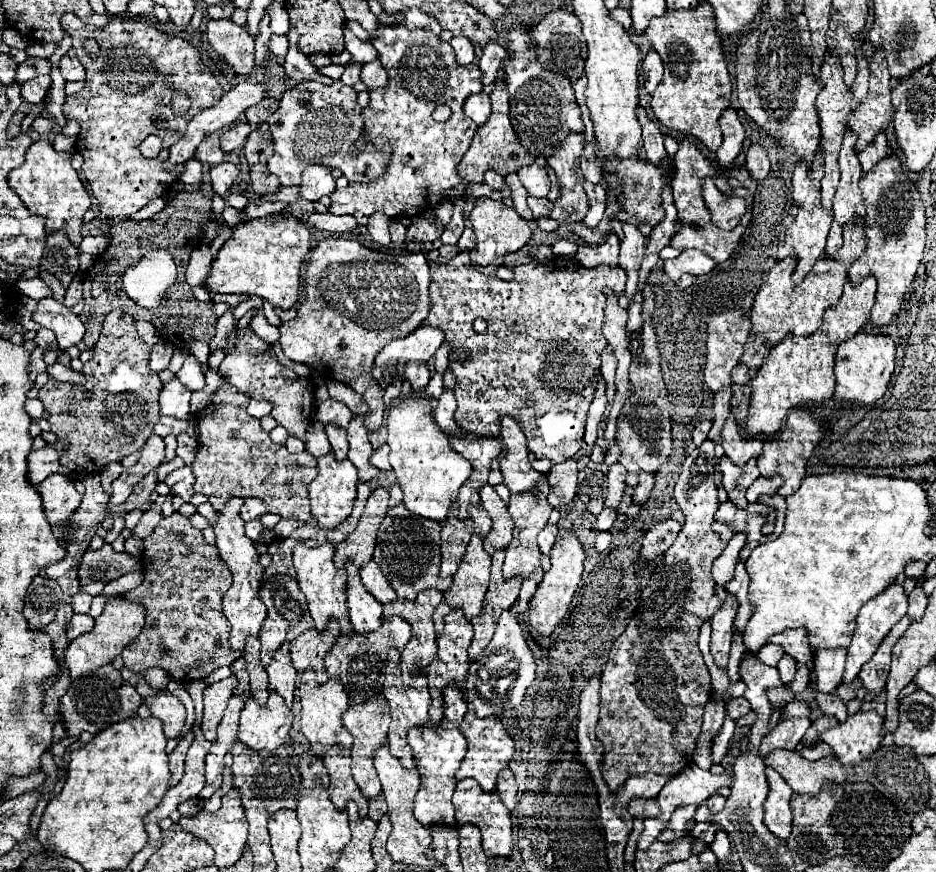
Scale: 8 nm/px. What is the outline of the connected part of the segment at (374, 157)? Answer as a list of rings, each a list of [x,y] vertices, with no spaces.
[[[301,81],[297,87],[283,93],[279,101],[279,109],[269,117],[269,129],[275,143],[275,153],[267,163],[271,175],[277,175],[281,185],[299,185],[301,173],[309,165],[323,165],[335,167],[343,171],[349,181],[373,181],[375,177],[384,174],[391,156],[391,147],[386,145],[378,150],[371,150],[370,145],[365,146],[357,155],[351,155],[351,145],[363,134],[364,121],[361,119],[361,107],[357,105],[357,91],[353,87],[343,85],[341,81],[333,81],[331,85],[323,85],[319,81]]]

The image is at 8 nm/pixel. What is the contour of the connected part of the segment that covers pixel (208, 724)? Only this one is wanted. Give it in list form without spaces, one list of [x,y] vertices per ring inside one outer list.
[[[227,677],[223,681],[211,683],[207,685],[207,689],[203,691],[203,701],[205,701],[205,709],[203,709],[203,723],[201,723],[201,731],[205,735],[207,741],[215,741],[217,739],[217,725],[221,721],[221,715],[227,707],[229,697],[233,695],[233,689],[239,685],[237,677]]]

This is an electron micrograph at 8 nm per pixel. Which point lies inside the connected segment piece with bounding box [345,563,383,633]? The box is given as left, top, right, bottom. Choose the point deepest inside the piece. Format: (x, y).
(366, 613)

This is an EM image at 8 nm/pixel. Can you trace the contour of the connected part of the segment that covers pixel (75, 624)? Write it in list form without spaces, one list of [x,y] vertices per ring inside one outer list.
[[[79,613],[73,615],[69,625],[67,625],[67,639],[73,641],[75,637],[89,633],[93,629],[93,625],[95,625],[95,619],[91,615],[79,615]]]

